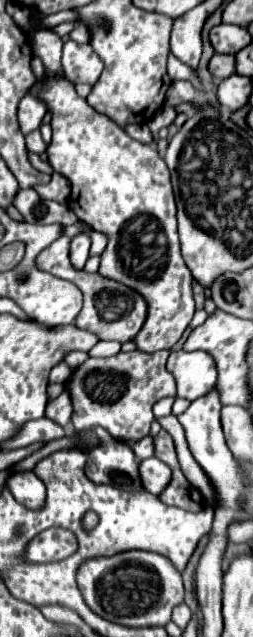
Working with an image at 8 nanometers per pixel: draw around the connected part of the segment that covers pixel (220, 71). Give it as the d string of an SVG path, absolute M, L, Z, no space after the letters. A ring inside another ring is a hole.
M216 53L216 56L210 60L210 72L214 78L224 80L226 76L234 74L234 64L236 64L236 56Z

